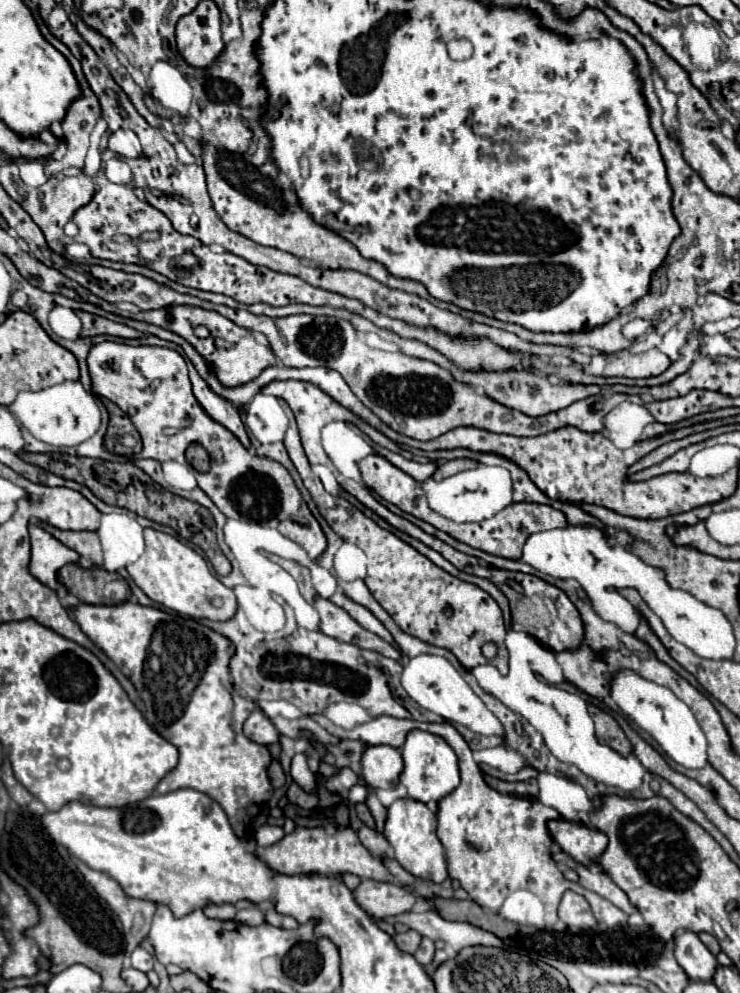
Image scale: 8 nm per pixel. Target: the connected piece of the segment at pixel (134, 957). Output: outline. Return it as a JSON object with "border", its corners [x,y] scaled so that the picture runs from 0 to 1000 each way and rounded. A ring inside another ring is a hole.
{"border":[[[185,954],[177,960],[177,972],[180,972],[180,976],[188,976],[188,978],[199,980],[199,978],[207,976],[207,962],[201,962],[193,954]]]}

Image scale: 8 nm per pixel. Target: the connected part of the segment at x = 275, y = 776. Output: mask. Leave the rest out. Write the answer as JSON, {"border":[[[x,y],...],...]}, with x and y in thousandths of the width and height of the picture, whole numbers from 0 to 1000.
{"border":[[[368,764],[366,770],[362,774],[362,780],[366,784],[366,791],[370,795],[378,794],[385,790],[385,778],[380,770],[372,764]]]}

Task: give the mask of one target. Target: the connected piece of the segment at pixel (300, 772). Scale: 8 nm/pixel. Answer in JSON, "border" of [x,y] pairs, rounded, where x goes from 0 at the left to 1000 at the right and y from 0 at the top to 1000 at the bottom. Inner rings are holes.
{"border":[[[401,758],[401,760],[396,762],[396,766],[393,766],[393,782],[396,782],[396,787],[399,787],[407,795],[412,795],[412,797],[418,797],[418,799],[428,799],[428,784],[426,784],[426,780],[418,776],[418,772],[415,772],[415,762],[412,762],[409,758]]]}

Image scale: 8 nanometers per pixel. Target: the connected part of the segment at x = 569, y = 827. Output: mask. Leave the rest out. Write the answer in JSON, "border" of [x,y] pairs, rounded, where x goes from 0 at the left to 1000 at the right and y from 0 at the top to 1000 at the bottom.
{"border":[[[764,825],[745,827],[742,829],[745,843],[750,849],[780,869],[799,871],[807,869],[812,859],[820,855],[820,841],[801,837],[796,833],[788,833],[785,829],[772,829]]]}

